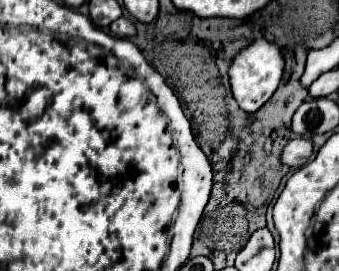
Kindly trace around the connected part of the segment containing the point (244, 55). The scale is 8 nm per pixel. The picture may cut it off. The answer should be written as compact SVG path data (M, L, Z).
M260 37L260 39L254 39L246 49L238 51L228 69L232 97L238 103L238 107L246 113L256 113L274 95L282 79L282 73L284 73L284 57L274 43Z

